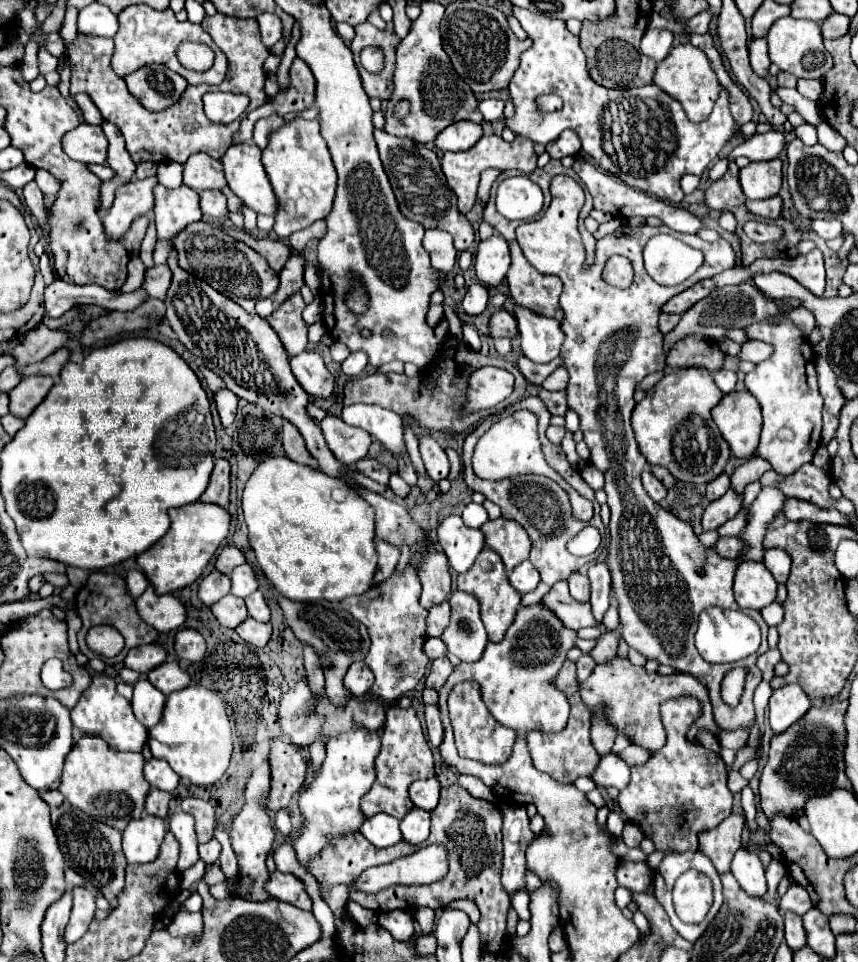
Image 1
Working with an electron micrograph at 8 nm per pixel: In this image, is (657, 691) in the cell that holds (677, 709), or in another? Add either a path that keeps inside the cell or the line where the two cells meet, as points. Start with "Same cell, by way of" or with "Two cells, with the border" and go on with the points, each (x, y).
Two cells, with the border (652, 753), (663, 748), (667, 741), (667, 734), (660, 713), (661, 706), (666, 701), (682, 697), (697, 699), (701, 707), (701, 713), (693, 723)

